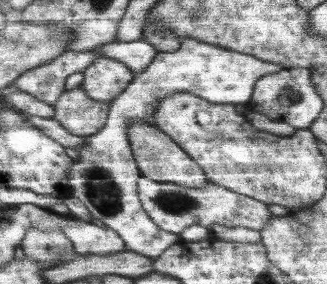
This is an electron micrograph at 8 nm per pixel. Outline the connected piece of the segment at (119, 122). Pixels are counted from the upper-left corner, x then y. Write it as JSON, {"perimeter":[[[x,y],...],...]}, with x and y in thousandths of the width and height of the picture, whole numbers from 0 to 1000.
{"perimeter":[[[584,130],[554,144],[535,183],[483,183],[443,250],[422,257],[358,349],[336,359],[333,415],[312,461],[257,486],[245,514],[242,560],[214,581],[202,609],[202,651],[217,662],[214,694],[245,704],[284,771],[309,775],[321,796],[352,810],[382,849],[394,884],[437,891],[462,915],[554,845],[550,827],[495,806],[462,771],[422,697],[422,630],[431,613],[416,585],[391,489],[388,447],[407,419],[468,430],[474,370],[492,342],[523,327],[572,320],[648,363],[746,366],[774,331],[780,292],[798,268],[865,246],[865,225],[807,215],[761,187],[633,155]]]}

